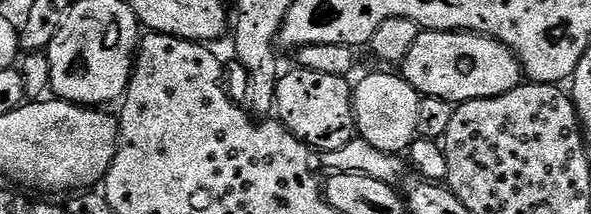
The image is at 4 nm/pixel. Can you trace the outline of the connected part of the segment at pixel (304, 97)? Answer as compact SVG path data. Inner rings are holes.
M291 67L291 72L283 71L276 90L277 119L281 120L291 134L300 138L309 148L319 153L341 150L358 136L354 117L354 89L345 76L320 74L317 70Z

